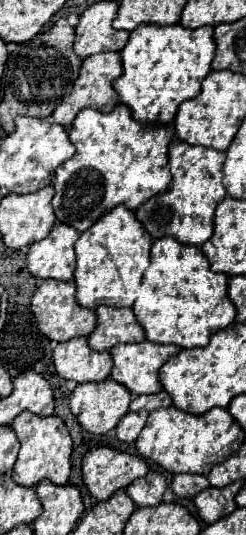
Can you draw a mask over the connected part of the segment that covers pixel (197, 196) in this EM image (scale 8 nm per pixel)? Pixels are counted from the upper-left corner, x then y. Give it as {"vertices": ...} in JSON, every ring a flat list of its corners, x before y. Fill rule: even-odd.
{"vertices":[[172,140,170,150,170,172,172,184,164,194,152,196,146,204,136,208,136,218,152,234,152,238,172,236,182,244,202,246,214,232,214,210,218,202,226,198,226,188,222,184,226,152,216,152,212,148,186,146,178,140]]}

